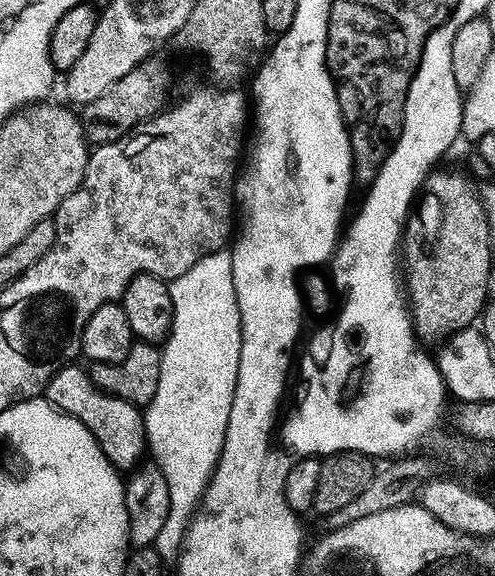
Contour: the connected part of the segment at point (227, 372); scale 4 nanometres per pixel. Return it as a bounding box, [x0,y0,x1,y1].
[144,251,242,559]

